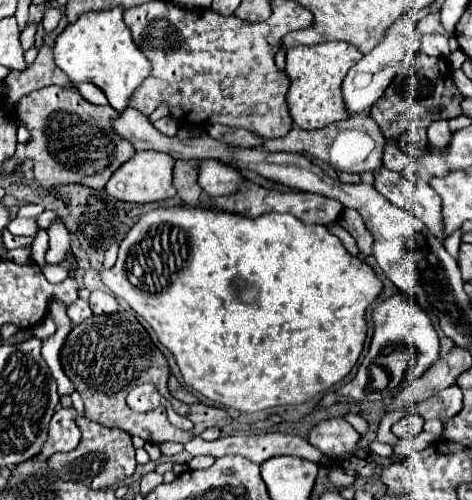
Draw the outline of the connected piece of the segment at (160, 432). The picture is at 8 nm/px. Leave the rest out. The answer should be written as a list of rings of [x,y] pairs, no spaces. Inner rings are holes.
[[[112,313],[102,317],[92,315],[84,323],[76,325],[64,343],[64,351],[60,353],[60,359],[66,375],[70,377],[70,381],[74,383],[76,391],[84,401],[84,417],[88,421],[96,421],[104,427],[118,427],[130,435],[142,437],[148,443],[164,443],[164,441],[186,443],[192,437],[198,437],[208,427],[222,429],[232,421],[226,409],[218,409],[210,405],[184,405],[182,401],[170,395],[168,361],[162,355],[162,351],[150,341],[146,329],[144,329],[144,341],[142,341],[142,325],[132,313]],[[142,383],[154,383],[160,395],[166,397],[178,413],[182,413],[194,423],[194,429],[192,431],[178,429],[166,419],[166,415],[132,411],[126,403],[126,395],[132,387]]]

